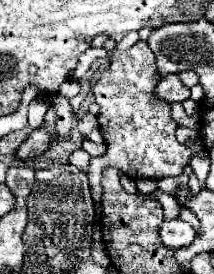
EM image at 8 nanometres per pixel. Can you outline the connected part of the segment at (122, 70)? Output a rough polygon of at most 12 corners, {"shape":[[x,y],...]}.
{"shape":[[141,40],[109,52],[93,86],[107,152],[101,172],[179,176],[192,158],[169,104],[153,98],[155,56]]}

